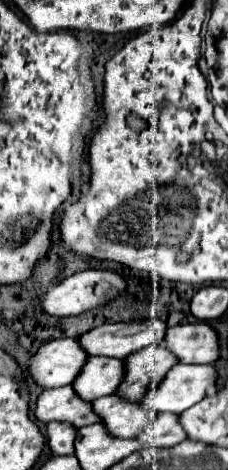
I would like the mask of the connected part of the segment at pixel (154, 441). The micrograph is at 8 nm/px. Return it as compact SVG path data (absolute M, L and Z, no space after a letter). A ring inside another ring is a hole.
M155 413L153 421L135 437L145 447L173 447L185 439L177 415L173 413Z

